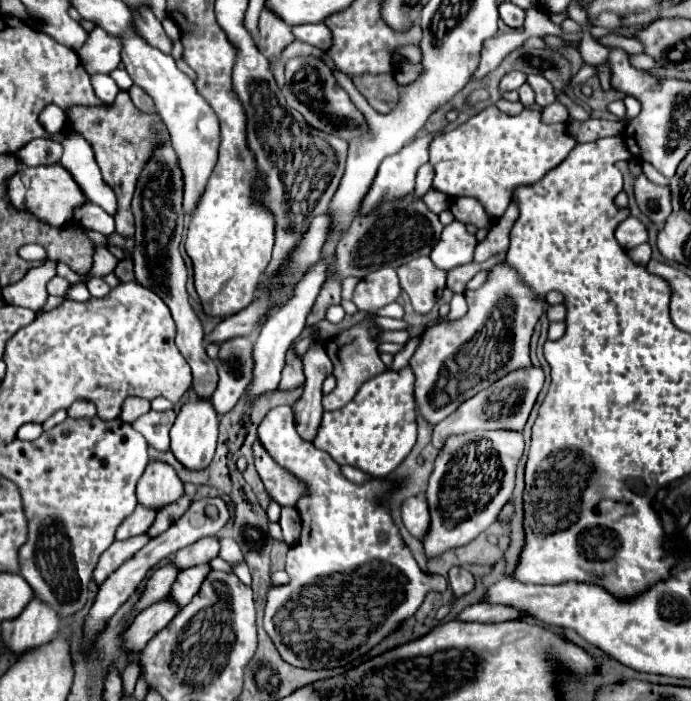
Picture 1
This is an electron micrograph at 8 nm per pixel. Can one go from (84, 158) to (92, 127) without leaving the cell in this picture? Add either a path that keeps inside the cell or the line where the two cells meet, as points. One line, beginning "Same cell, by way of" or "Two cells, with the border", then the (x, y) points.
Two cells, with the border (67, 127), (72, 127), (76, 132), (80, 132), (92, 144), (102, 178), (112, 188), (117, 198), (117, 210), (115, 215), (113, 215)

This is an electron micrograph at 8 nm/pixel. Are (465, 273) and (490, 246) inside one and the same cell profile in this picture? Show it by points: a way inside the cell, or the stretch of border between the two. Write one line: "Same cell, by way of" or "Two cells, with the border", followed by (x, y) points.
Two cells, with the border (474, 262), (483, 263), (488, 261), (493, 256), (505, 253)

